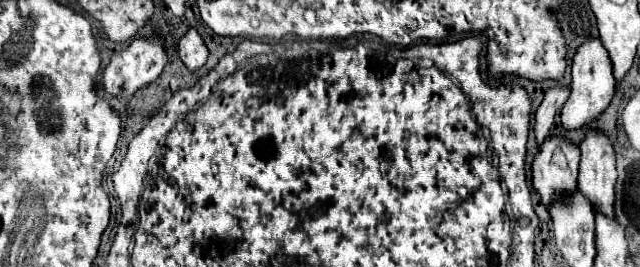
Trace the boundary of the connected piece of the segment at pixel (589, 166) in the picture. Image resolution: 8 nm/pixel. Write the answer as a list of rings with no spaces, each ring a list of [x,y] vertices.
[[[587,127],[585,139],[579,147],[581,161],[577,185],[593,207],[601,207],[601,211],[613,215],[613,187],[617,181],[613,143],[603,131]]]

